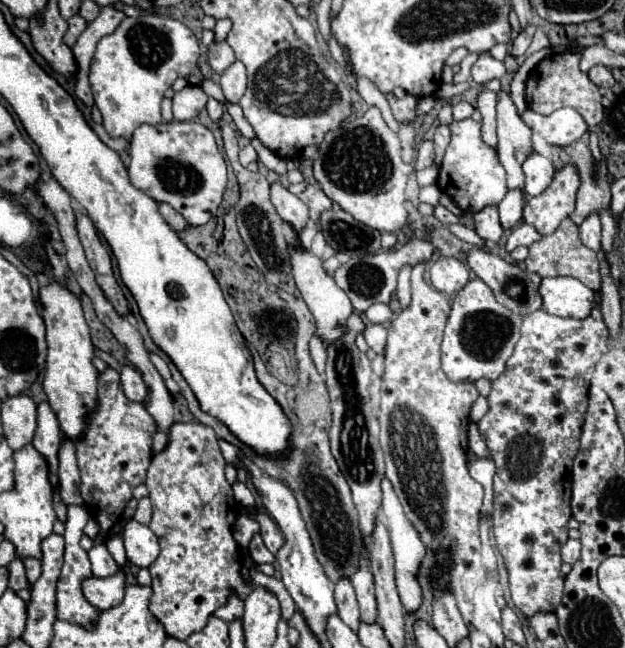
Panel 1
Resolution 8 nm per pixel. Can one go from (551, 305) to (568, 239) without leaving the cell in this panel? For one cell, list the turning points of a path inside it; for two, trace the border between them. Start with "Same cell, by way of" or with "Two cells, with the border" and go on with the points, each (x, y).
Two cells, with the border (542, 278), (556, 276), (577, 278), (582, 284), (585, 284), (590, 290), (595, 292), (596, 302)

